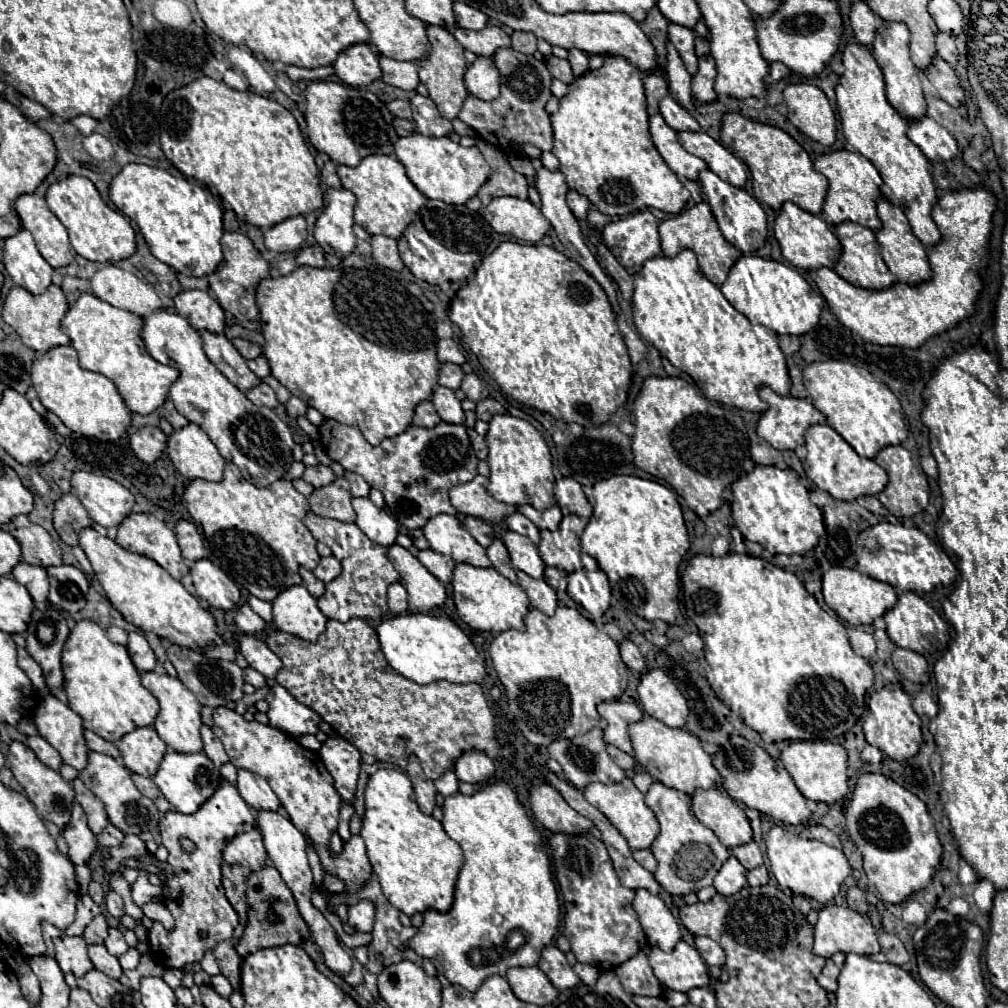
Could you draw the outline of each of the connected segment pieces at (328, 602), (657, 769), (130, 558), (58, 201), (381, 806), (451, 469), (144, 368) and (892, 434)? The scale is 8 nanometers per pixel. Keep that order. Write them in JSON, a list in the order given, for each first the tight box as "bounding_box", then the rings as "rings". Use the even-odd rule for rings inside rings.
[{"bounding_box":[305,513,397,623],"rings":[[[307,513],[305,525],[317,541],[331,549],[342,566],[341,575],[325,585],[325,593],[319,599],[319,609],[325,613],[325,617],[341,623],[349,621],[351,617],[381,619],[381,613],[387,613],[387,587],[397,581],[397,571],[387,557],[387,547],[369,541],[369,537],[365,537],[365,533],[361,533],[355,523],[341,523]]]},{"bounding_box":[629,715,719,795],"rings":[[[645,715],[641,721],[629,725],[629,735],[633,741],[635,759],[647,769],[647,773],[655,781],[661,781],[663,785],[687,795],[693,795],[697,787],[701,789],[715,787],[719,773],[711,763],[711,755],[703,751],[701,741],[687,729],[671,729],[661,721]]]},{"bounding_box":[79,527,223,651],"rings":[[[93,527],[79,533],[79,547],[91,561],[95,573],[93,577],[99,581],[105,597],[127,623],[195,651],[213,645],[213,641],[217,645],[223,643],[223,639],[217,635],[213,615],[201,609],[197,599],[153,559],[123,549],[109,537],[99,535]]]},{"bounding_box":[45,175,135,261],"rings":[[[69,175],[63,181],[53,183],[45,193],[49,209],[67,227],[73,249],[89,261],[121,261],[135,253],[135,231],[125,215],[111,209],[99,195],[93,181],[79,175]]]},{"bounding_box":[361,769,465,917],"rings":[[[379,769],[369,777],[365,787],[361,837],[367,845],[367,857],[373,873],[393,907],[409,917],[427,909],[451,909],[455,881],[465,861],[463,851],[459,843],[443,831],[437,819],[419,811],[407,773],[397,769]]]},{"bounding_box":[319,419,479,531],"rings":[[[325,419],[319,425],[319,441],[321,439],[323,439],[323,447],[325,447],[327,455],[333,461],[339,461],[347,471],[359,473],[371,487],[375,487],[375,489],[379,489],[383,493],[387,509],[409,531],[423,527],[431,517],[435,517],[439,513],[455,515],[457,511],[453,509],[453,505],[449,501],[449,495],[447,495],[449,489],[453,485],[457,485],[457,483],[467,483],[467,481],[471,481],[477,475],[477,463],[479,463],[479,459],[477,459],[471,443],[469,443],[469,437],[467,437],[467,431],[465,431],[463,425],[439,423],[433,429],[411,425],[405,433],[389,437],[381,445],[373,447],[373,445],[369,445],[363,439],[363,435],[361,435],[361,431],[357,427],[349,427],[349,425],[337,423],[333,419]]]},{"bounding_box":[61,293,179,415],"rings":[[[83,293],[61,319],[61,331],[71,337],[71,343],[79,353],[81,367],[111,379],[125,405],[133,413],[149,415],[163,405],[169,395],[169,387],[179,377],[179,371],[175,367],[161,365],[147,353],[145,343],[141,339],[141,327],[141,317],[117,309],[107,301],[101,301],[93,293]]]},{"bounding_box":[803,361,907,459],"rings":[[[819,361],[803,369],[803,383],[813,405],[827,417],[831,425],[861,457],[873,459],[883,447],[899,445],[907,437],[903,411],[899,399],[887,385],[873,379],[873,375],[851,363]]]}]

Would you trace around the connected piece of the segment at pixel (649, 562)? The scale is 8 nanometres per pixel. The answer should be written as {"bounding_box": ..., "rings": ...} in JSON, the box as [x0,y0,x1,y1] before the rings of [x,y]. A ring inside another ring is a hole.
{"bounding_box":[581,475,689,625],"rings":[[[613,475],[593,485],[593,499],[593,515],[581,535],[581,549],[589,553],[599,563],[599,569],[609,577],[613,597],[623,603],[631,613],[637,613],[647,621],[661,619],[669,625],[681,625],[683,615],[677,601],[679,563],[689,549],[689,535],[683,523],[677,493],[657,481]]]}

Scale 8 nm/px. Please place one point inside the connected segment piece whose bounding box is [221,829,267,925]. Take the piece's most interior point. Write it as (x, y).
(242, 855)

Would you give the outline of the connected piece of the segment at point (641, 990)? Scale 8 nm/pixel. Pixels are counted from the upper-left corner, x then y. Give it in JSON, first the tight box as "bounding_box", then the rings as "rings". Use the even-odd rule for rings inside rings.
{"bounding_box":[615,951,663,997],"rings":[[[639,951],[635,957],[619,965],[615,969],[615,975],[619,977],[623,989],[631,995],[643,995],[643,997],[661,997],[663,995],[663,985],[653,975],[649,959],[643,951]]]}

